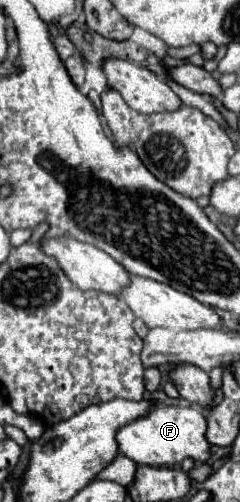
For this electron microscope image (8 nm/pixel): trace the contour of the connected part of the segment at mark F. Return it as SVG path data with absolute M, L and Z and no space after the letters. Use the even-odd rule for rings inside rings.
M155 405L147 415L127 423L115 435L119 453L139 465L177 465L185 457L193 457L203 463L209 457L209 443L205 439L207 421L203 409L179 407L179 405Z

